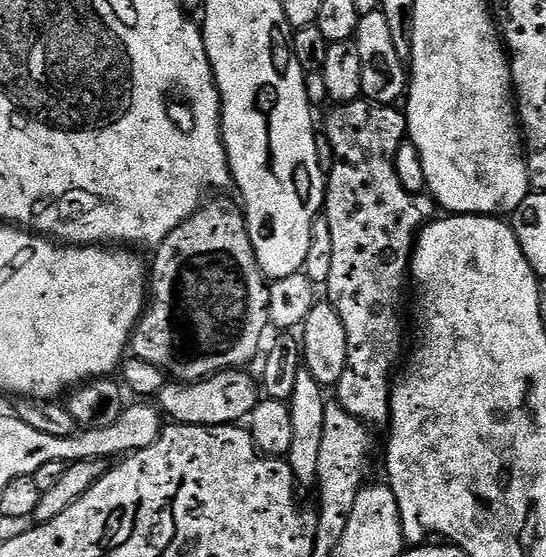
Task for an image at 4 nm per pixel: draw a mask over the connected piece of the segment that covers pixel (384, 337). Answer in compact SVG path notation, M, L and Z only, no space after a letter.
M362 97L353 103L343 103L332 108L333 112L325 119L325 135L333 146L333 168L328 168L327 182L325 185L325 206L323 208L323 223L329 226L329 295L327 302L339 313L339 321L343 321L343 329L347 329L347 357L349 366L346 367L343 377L337 382L335 394L336 402L351 417L368 425L370 428L384 428L389 421L389 393L391 390L391 375L389 370L397 363L397 354L401 351L401 302L405 299L405 283L407 287L407 272L413 258L413 249L417 245L417 237L421 228L426 223L433 222L435 218L435 204L428 194L409 195L407 188L401 184L401 175L397 172L397 154L401 151L401 142L404 144L407 139L407 124L404 110L388 103L370 103Z

